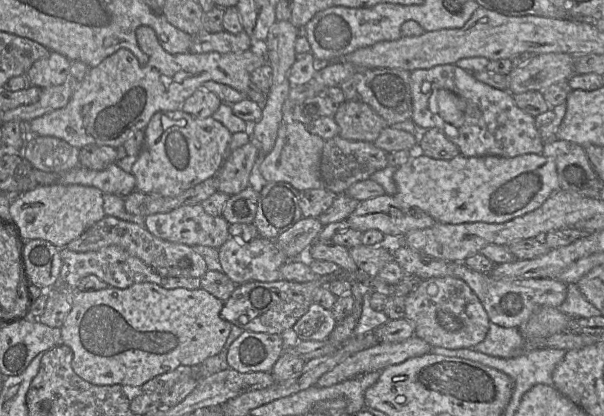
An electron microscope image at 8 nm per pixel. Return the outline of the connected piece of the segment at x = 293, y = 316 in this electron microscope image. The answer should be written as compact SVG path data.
M339 268L331 274L319 276L314 281L305 283L284 280L275 282L251 281L237 285L229 299L224 302L220 316L233 325L239 326L244 331L281 335L284 331L292 329L295 323L308 311L310 305L313 303L315 291L320 287L328 288L328 284L336 280L346 280L352 284L355 282L368 284L374 291L382 293L387 297L406 297L421 282L417 276L405 273L398 283L390 284L382 281L378 276L370 278L359 268L356 272L349 272Z

